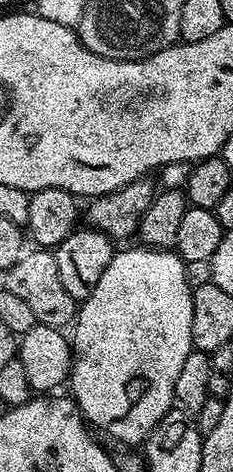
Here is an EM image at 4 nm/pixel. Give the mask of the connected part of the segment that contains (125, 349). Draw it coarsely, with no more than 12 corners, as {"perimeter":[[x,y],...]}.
{"perimeter":[[122,249],[78,306],[70,396],[139,447],[193,352],[169,249]]}

